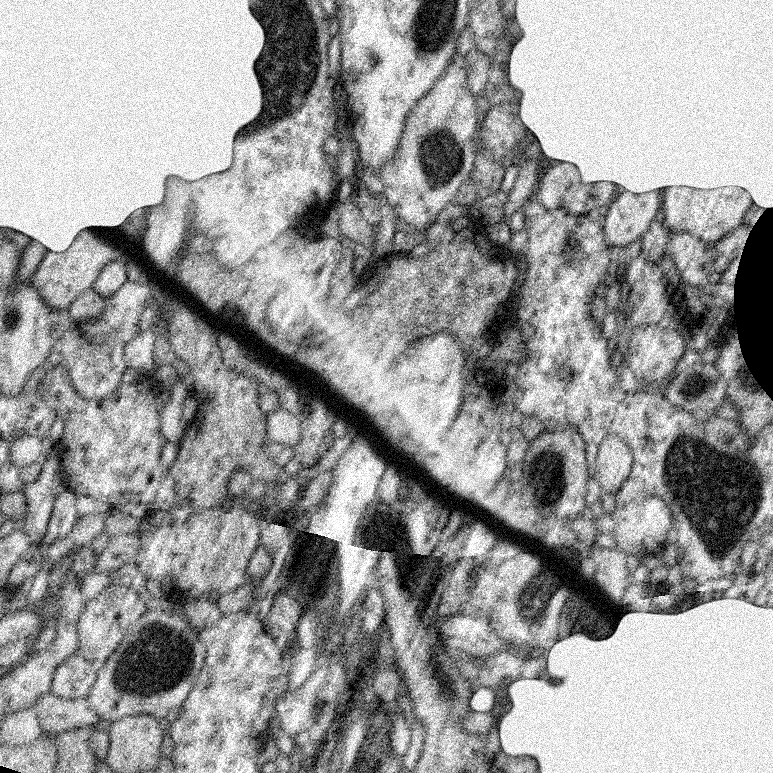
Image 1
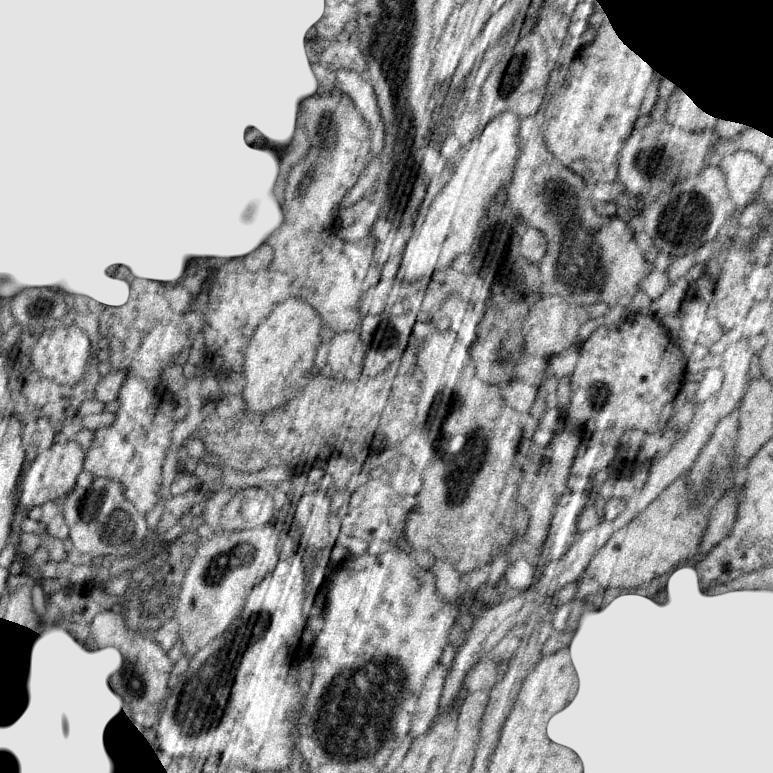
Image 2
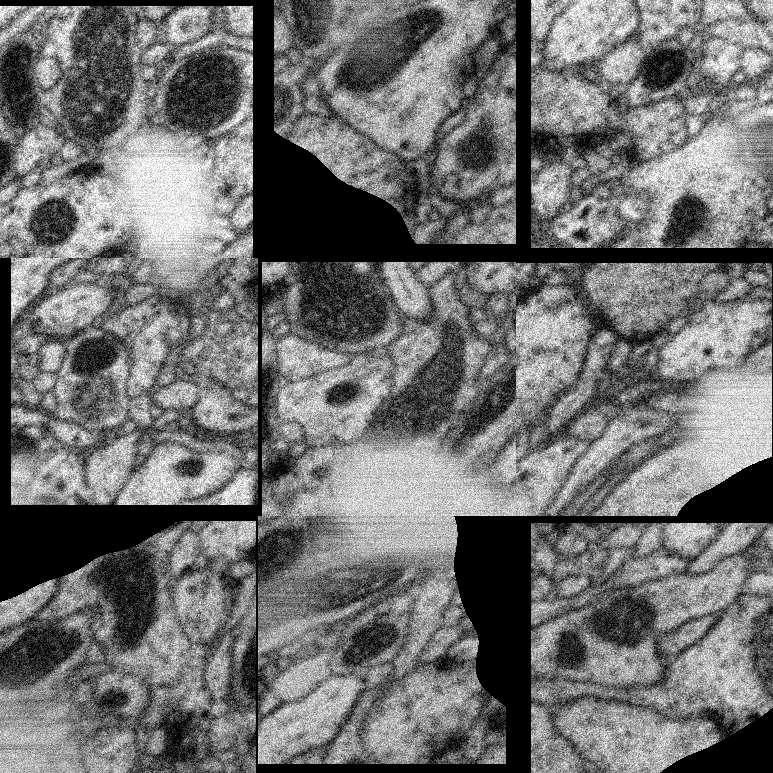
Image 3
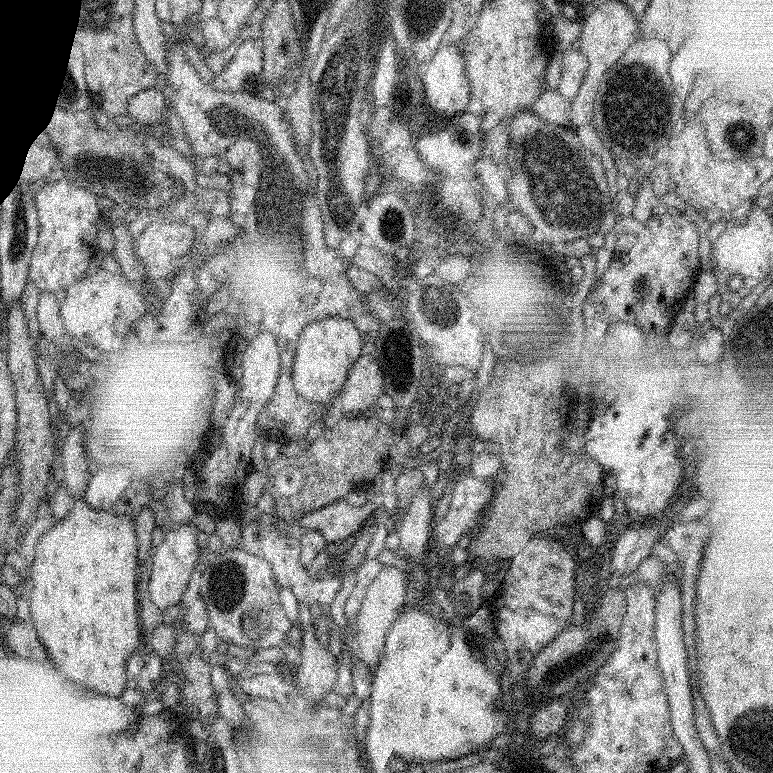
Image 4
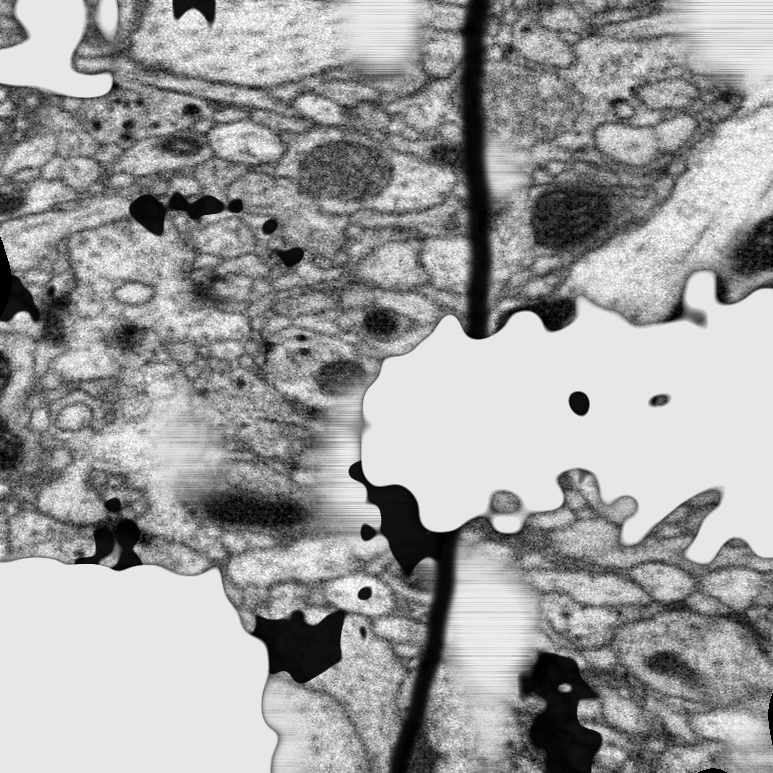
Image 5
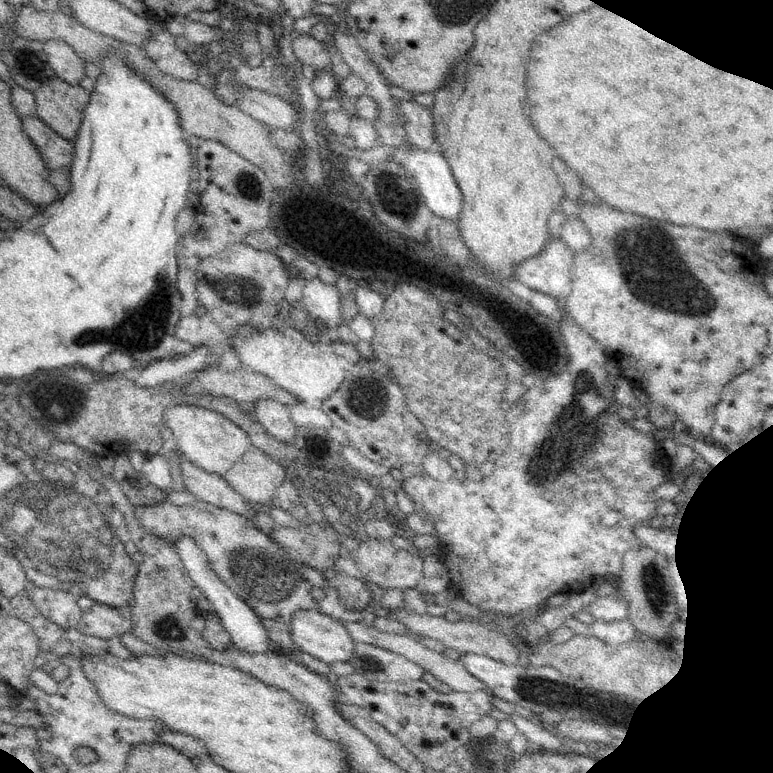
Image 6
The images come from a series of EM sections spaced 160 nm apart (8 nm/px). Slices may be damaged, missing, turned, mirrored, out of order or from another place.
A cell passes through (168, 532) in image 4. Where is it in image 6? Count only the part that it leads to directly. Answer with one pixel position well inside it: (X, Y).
(313, 632)

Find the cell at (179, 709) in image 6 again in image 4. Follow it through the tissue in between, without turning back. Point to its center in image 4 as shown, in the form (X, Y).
(84, 604)

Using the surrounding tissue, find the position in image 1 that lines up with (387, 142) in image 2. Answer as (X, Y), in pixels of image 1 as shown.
(436, 613)

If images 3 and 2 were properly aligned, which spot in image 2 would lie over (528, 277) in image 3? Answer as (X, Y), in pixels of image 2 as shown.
(339, 564)

